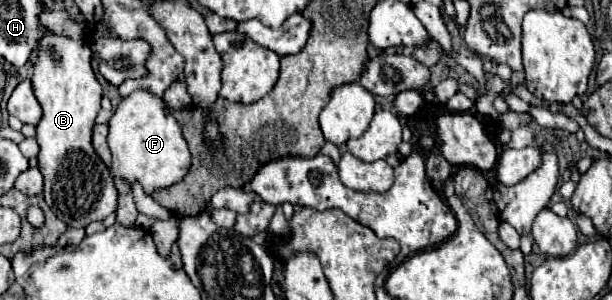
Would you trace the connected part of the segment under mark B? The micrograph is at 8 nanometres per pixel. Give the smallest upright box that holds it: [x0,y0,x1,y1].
[33,35,117,227]

